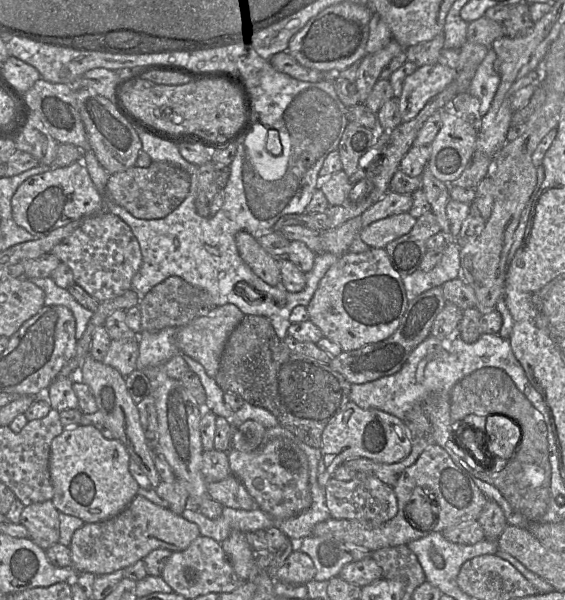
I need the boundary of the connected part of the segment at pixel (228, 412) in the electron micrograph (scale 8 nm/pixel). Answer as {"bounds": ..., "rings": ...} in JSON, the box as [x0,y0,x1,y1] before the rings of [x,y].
{"bounds":[183,355,234,420],"rings":[[[183,355],[183,358],[187,362],[189,368],[199,376],[206,391],[206,403],[204,409],[212,411],[216,416],[224,417],[229,420],[234,412],[225,403],[225,392],[217,384],[215,378],[210,377],[206,373],[204,367],[190,356]]]}

